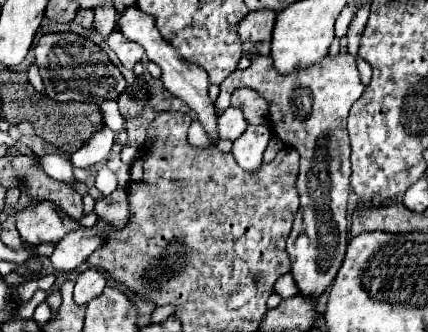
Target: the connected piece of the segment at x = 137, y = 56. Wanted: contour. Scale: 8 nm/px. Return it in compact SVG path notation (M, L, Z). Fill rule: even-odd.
M119 30L111 32L111 36L107 38L107 44L109 44L109 48L117 54L117 58L121 60L121 64L123 64L125 68L129 68L129 70L133 70L135 62L143 60L143 56L145 56L145 50L143 50L137 42L127 40Z

